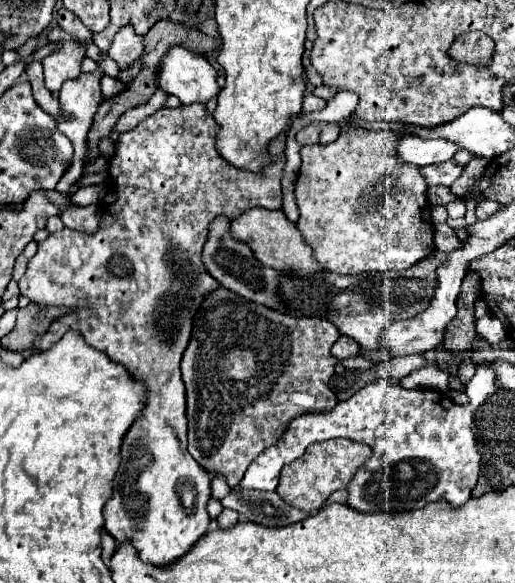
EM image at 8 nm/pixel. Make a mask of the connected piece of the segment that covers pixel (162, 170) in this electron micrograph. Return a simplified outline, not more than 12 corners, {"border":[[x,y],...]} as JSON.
{"border":[[203,103],[121,133],[97,233],[21,295],[147,383],[105,531],[169,567],[207,533],[181,357],[215,215],[282,208]]}

